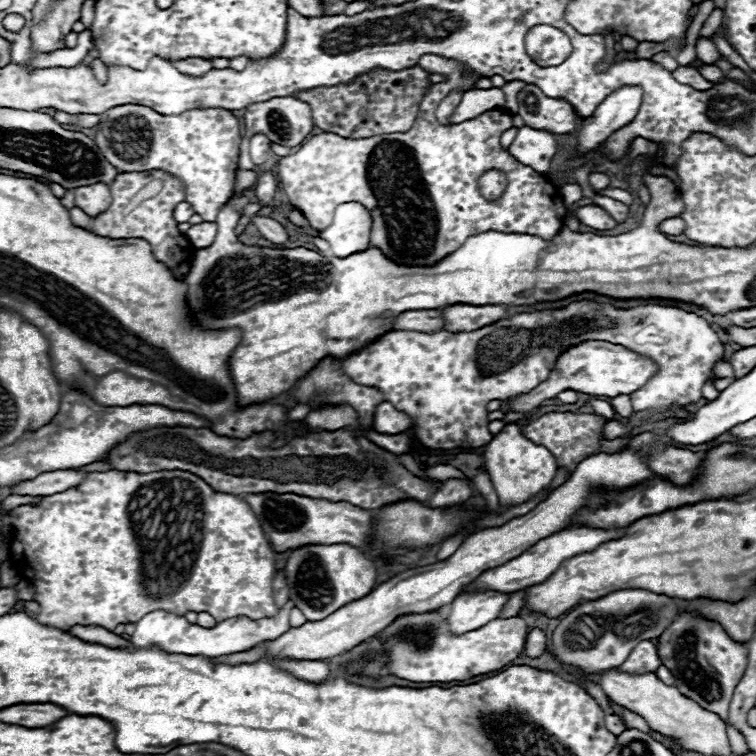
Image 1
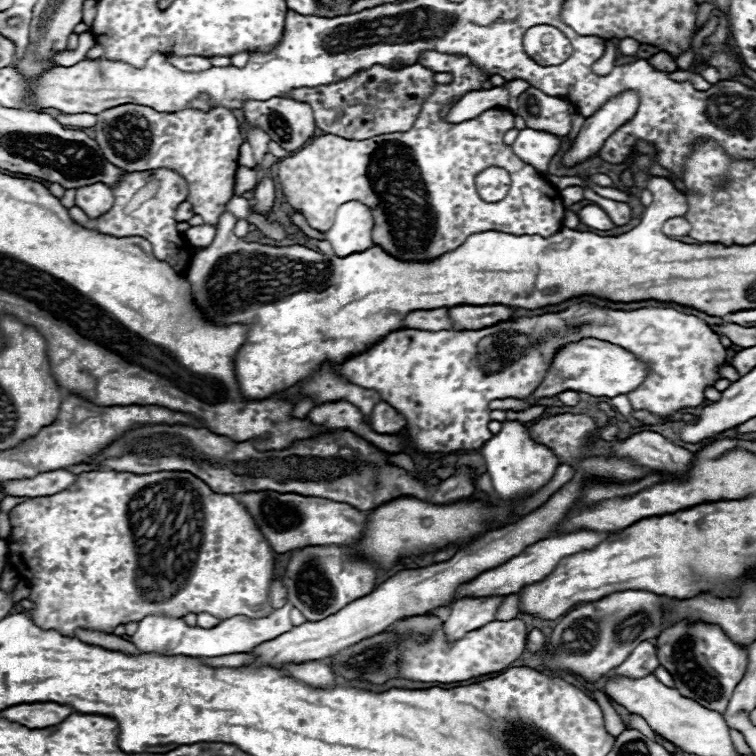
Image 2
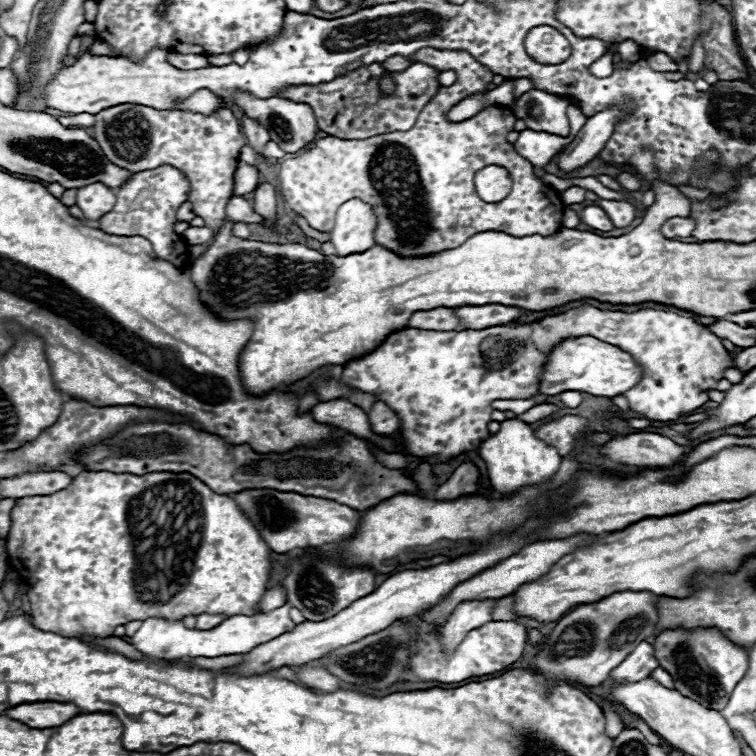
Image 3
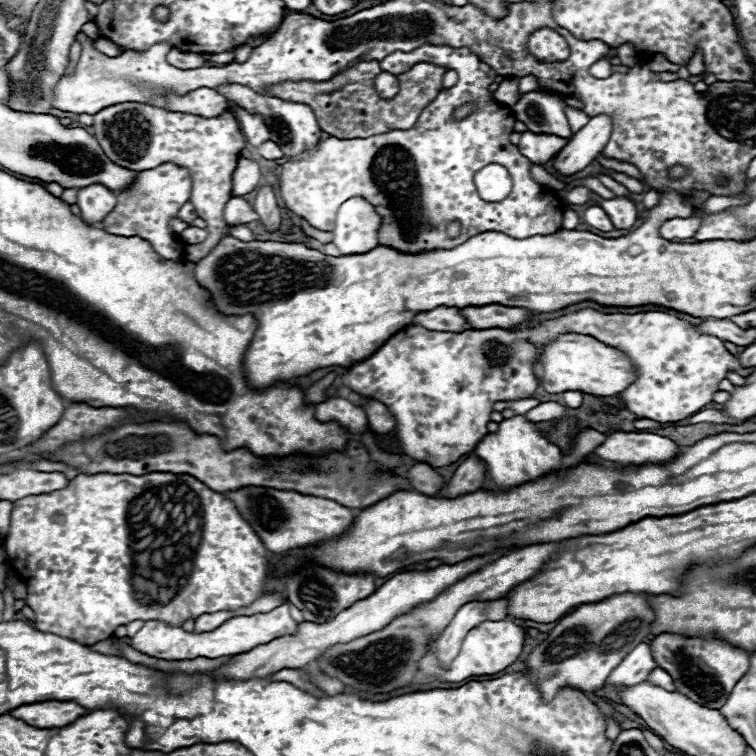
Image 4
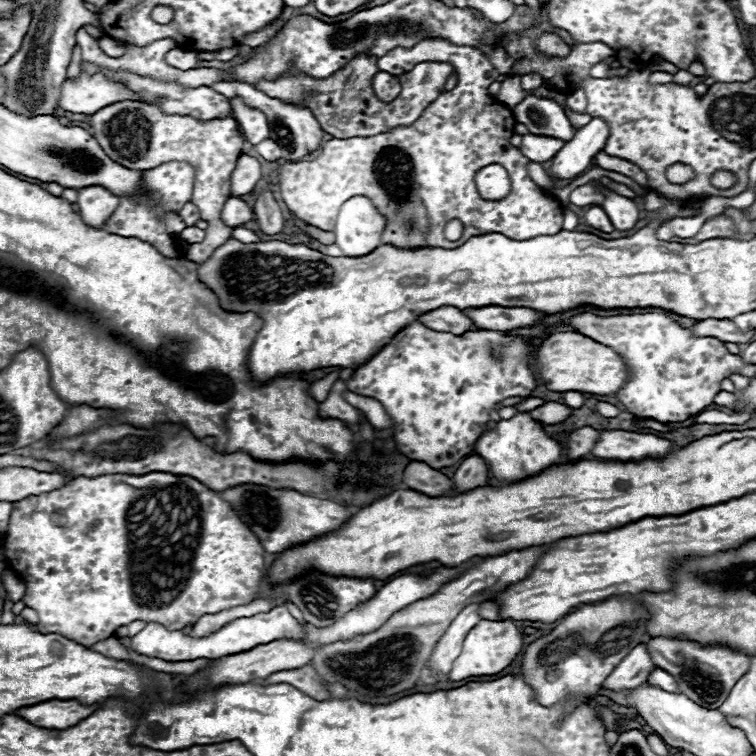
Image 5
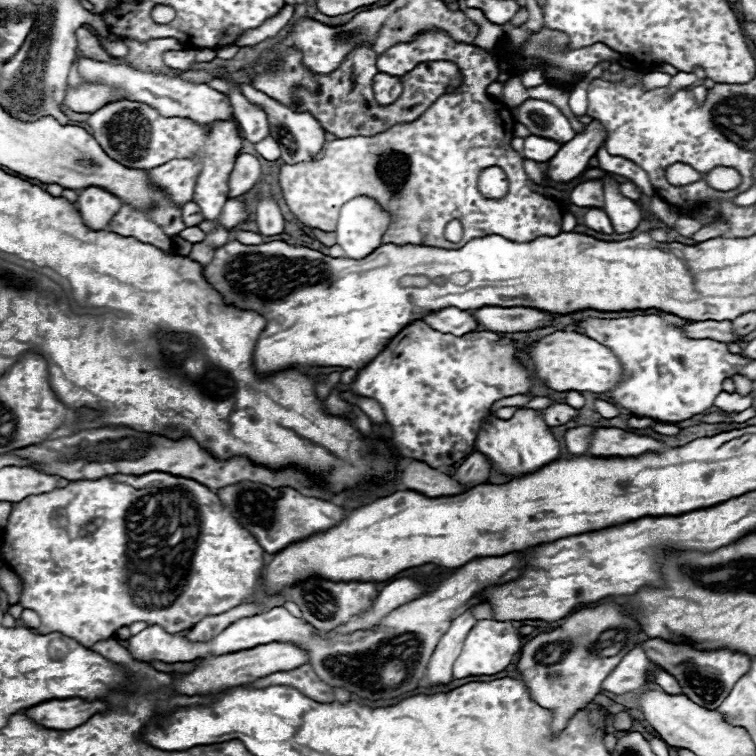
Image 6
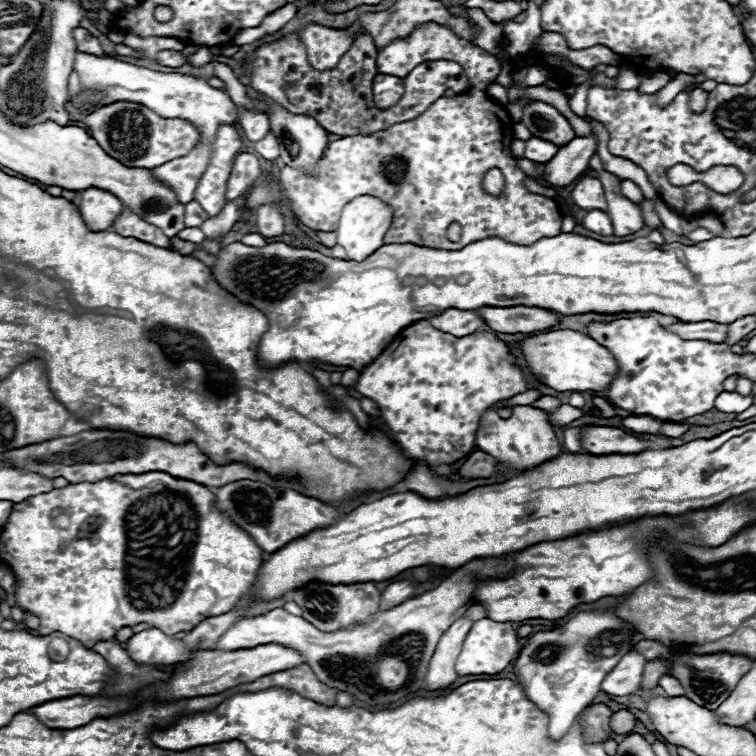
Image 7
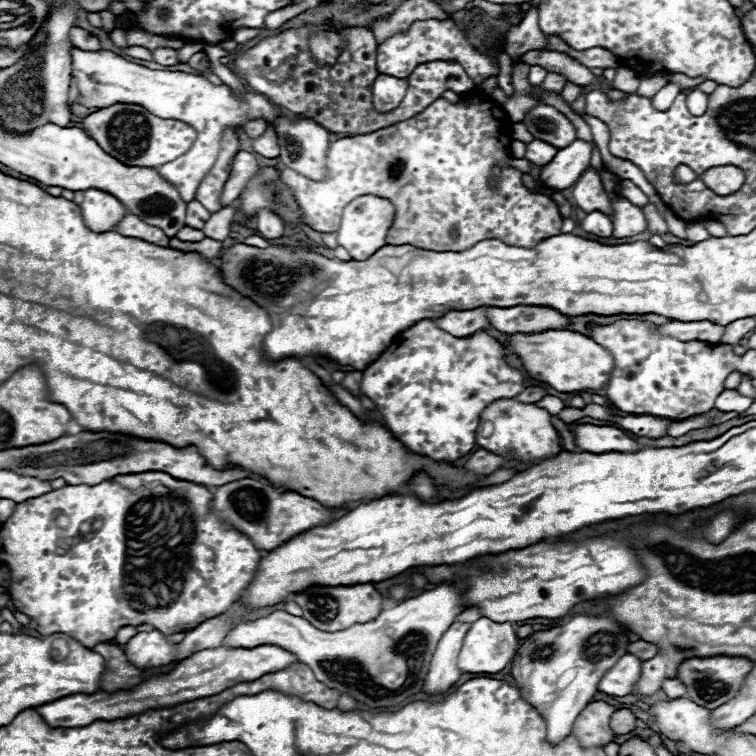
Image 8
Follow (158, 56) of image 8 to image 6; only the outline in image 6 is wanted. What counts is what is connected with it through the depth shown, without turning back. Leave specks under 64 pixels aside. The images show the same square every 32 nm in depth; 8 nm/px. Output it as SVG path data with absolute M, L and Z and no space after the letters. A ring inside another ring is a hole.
M170 50L164 52L164 64L178 70L188 70L196 64L196 50Z

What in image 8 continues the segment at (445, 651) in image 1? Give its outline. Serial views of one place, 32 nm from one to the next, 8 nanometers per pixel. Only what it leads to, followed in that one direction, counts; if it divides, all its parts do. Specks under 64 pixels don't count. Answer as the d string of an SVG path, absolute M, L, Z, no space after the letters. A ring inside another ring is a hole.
M480 618L470 626L462 642L462 650L458 656L460 672L462 674L496 674L514 660L520 646L522 646L522 640L516 636L516 630L512 628L510 622L492 622L488 618Z

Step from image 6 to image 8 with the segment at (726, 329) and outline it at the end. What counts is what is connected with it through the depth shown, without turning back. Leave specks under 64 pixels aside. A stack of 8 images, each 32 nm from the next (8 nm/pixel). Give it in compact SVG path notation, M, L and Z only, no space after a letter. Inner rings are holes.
M672 320L672 322L664 324L664 326L660 326L660 330L664 334L676 336L682 342L688 342L688 340L708 340L708 342L714 342L714 344L718 344L722 340L722 334L724 334L724 326L712 324L708 320L696 320L696 322Z

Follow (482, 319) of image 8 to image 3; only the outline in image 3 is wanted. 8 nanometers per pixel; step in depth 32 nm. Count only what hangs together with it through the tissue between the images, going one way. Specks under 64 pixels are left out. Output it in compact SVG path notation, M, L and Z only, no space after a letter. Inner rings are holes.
M434 308L434 310L420 310L410 316L408 326L420 326L422 330L460 330L452 308Z

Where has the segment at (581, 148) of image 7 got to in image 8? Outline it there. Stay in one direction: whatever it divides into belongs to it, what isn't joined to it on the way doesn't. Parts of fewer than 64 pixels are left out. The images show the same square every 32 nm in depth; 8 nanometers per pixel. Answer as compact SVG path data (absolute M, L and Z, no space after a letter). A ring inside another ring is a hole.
M574 140L566 148L560 148L554 160L550 160L542 168L538 184L552 190L570 188L590 166L592 148L594 142L586 142L586 140Z

